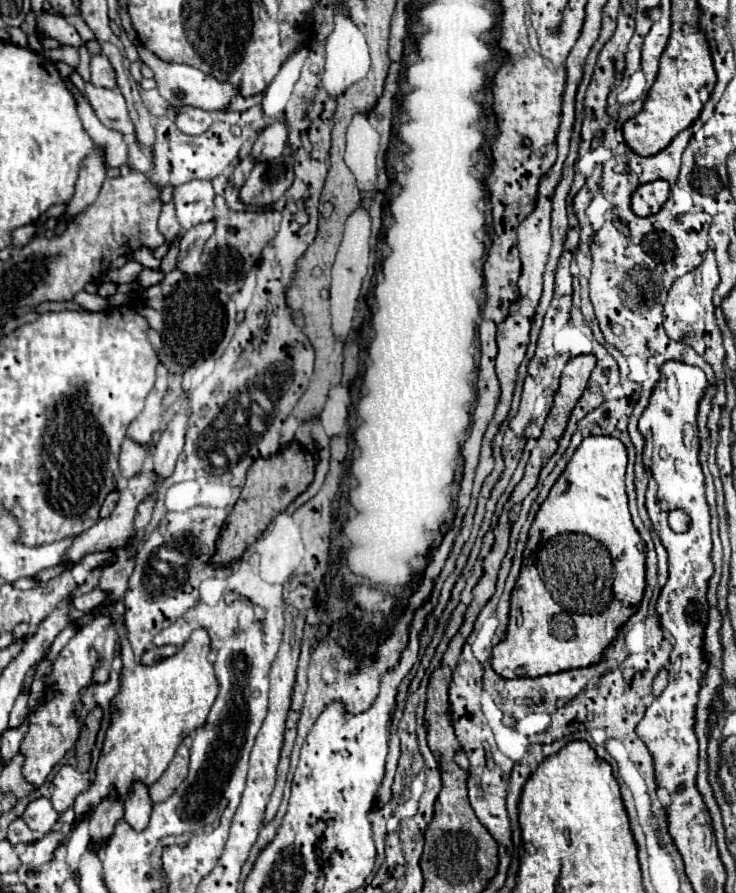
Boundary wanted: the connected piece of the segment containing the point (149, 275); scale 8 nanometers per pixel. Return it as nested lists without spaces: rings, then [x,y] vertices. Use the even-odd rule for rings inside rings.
[[[144,268],[142,273],[138,277],[140,285],[142,285],[145,289],[160,282],[160,279],[162,279],[161,271],[153,271],[148,268]]]

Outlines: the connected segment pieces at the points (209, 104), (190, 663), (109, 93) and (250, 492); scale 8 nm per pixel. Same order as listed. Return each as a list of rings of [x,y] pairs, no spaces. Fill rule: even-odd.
[[[146,47],[138,49],[140,53],[140,61],[144,61],[152,71],[154,71],[154,79],[156,79],[156,89],[160,91],[160,95],[172,105],[172,107],[200,107],[204,111],[222,111],[232,97],[238,95],[236,87],[230,83],[222,83],[218,79],[214,79],[212,75],[202,73],[196,67],[190,65],[182,65],[182,63],[168,63],[158,59],[152,51],[148,51]]]
[[[106,609],[118,627],[122,645],[122,677],[116,699],[112,699],[110,727],[106,731],[106,741],[96,765],[96,779],[90,787],[74,799],[76,821],[88,819],[96,805],[104,799],[118,797],[124,799],[128,787],[134,781],[152,785],[166,771],[172,761],[176,747],[198,727],[206,723],[208,711],[218,695],[218,683],[214,677],[214,667],[208,661],[210,637],[206,629],[196,629],[184,647],[178,649],[174,657],[162,659],[152,667],[144,667],[134,661],[132,647],[126,639],[126,627],[118,621],[114,609]]]
[[[86,83],[86,97],[96,113],[96,117],[106,125],[120,133],[134,133],[134,125],[128,117],[126,101],[118,89],[102,89]]]
[[[288,445],[278,455],[270,459],[256,459],[248,469],[246,483],[242,487],[240,499],[236,501],[232,513],[226,517],[226,523],[216,541],[216,553],[212,555],[212,565],[230,565],[242,557],[242,553],[256,543],[262,531],[270,525],[270,521],[282,513],[314,479],[316,455],[302,451],[300,445]]]

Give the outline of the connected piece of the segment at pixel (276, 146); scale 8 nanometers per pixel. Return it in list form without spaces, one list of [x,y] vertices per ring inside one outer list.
[[[276,121],[270,127],[266,127],[264,131],[258,133],[250,157],[254,163],[260,161],[272,161],[276,157],[282,155],[284,147],[286,147],[286,139],[288,139],[288,129],[284,121]]]

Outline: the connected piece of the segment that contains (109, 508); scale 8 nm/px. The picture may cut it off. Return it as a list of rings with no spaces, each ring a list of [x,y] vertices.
[[[118,491],[108,493],[108,495],[106,495],[106,499],[104,499],[104,505],[102,505],[102,509],[100,509],[100,517],[102,517],[102,519],[104,519],[104,517],[108,517],[108,515],[114,511],[116,503],[118,503]]]

